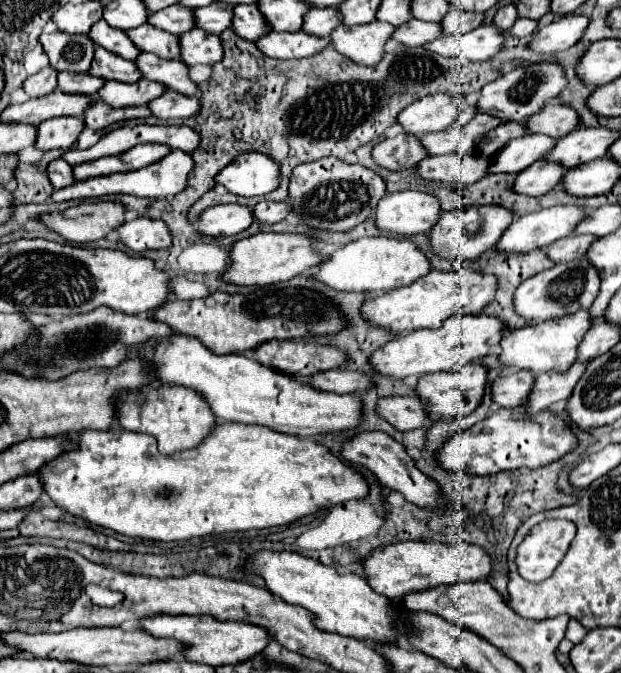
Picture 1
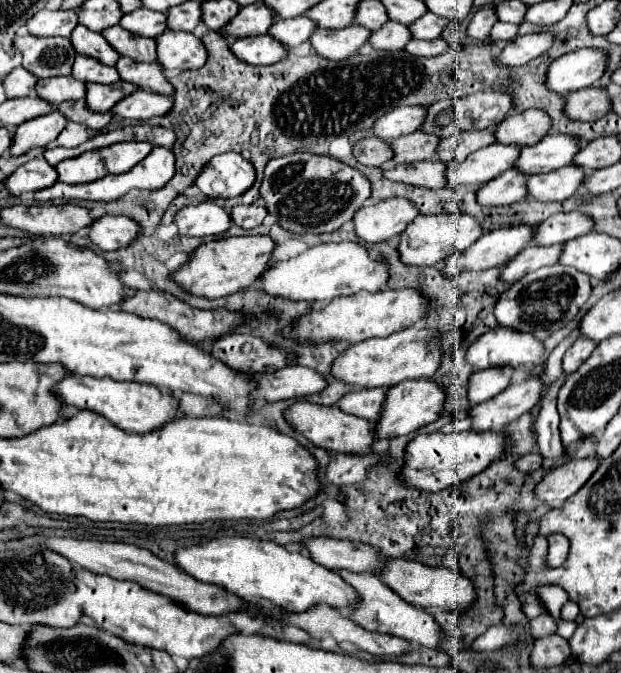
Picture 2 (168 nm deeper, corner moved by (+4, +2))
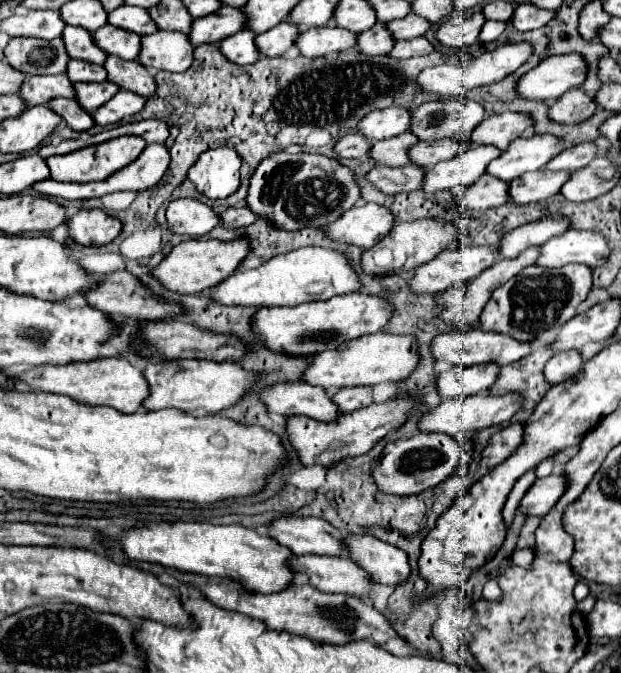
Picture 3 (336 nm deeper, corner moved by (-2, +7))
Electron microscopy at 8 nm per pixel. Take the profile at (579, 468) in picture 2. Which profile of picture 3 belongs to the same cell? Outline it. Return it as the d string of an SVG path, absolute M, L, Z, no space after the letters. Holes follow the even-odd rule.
M549 475L545 479L537 479L525 497L519 503L519 509L525 517L543 517L563 495L565 491L563 475Z

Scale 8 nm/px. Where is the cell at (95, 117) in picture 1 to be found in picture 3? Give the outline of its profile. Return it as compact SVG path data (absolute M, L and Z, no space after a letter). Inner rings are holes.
M57 97L57 99L51 99L47 105L51 111L57 111L57 115L61 115L61 119L65 119L67 125L75 131L87 131L89 127L95 125L93 117L87 111L83 111L75 99Z

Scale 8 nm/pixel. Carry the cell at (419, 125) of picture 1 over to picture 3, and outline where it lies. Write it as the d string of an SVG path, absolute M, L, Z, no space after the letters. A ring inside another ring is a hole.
M391 107L391 109L375 109L369 115L361 117L357 123L357 129L367 141L379 141L389 139L395 135L401 135L409 129L411 123L411 111L403 107Z

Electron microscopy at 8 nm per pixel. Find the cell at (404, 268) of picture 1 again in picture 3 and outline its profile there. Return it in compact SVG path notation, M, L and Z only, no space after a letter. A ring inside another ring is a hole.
M301 247L285 255L277 255L257 269L237 271L229 279L209 289L209 297L219 305L241 307L293 307L307 301L327 301L359 289L359 277L351 269L345 255L323 247Z

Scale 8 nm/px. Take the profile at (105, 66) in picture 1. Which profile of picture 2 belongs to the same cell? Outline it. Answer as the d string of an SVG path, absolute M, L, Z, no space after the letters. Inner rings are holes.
M77 56L73 64L73 76L83 82L97 82L97 84L115 84L119 82L119 72L115 66L99 64L99 60L91 60L91 56Z

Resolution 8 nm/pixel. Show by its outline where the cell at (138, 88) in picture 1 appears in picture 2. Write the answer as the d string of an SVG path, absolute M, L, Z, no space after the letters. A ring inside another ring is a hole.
M125 80L115 84L87 84L87 106L95 112L107 112L135 90L139 88L135 88L135 84L127 84Z

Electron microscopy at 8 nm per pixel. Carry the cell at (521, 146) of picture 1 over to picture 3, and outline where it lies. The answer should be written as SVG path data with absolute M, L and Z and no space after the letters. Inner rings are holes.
M491 145L471 147L449 161L441 161L441 163L425 169L421 189L425 193L435 193L435 191L443 191L443 189L451 191L455 187L469 187L473 183L473 179L479 179L485 173L485 167L497 155L501 155L501 151Z

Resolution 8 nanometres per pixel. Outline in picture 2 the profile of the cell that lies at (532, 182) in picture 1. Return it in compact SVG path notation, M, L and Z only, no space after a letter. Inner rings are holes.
M507 170L499 174L497 178L489 180L477 190L477 200L483 206L505 206L515 204L527 196L527 190L523 188L523 182L527 184L527 176Z

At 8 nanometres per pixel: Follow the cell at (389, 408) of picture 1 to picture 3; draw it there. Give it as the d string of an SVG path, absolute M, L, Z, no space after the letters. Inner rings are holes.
M347 387L339 389L331 401L337 405L339 413L351 413L355 409L367 407L373 403L373 389L371 387Z

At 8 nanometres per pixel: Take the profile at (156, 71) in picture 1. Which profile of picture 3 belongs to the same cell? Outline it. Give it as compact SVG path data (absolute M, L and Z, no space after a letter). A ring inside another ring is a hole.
M111 55L111 57L107 57L103 67L107 71L107 81L119 85L121 89L137 93L141 97L153 95L155 79L145 67L141 67L141 63L117 59L117 57Z

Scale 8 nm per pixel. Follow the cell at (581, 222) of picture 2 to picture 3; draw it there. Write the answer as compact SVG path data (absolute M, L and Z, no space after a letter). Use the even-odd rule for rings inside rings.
M551 215L527 225L521 225L509 233L503 235L503 239L499 241L499 257L503 259L515 259L519 257L519 253L523 253L529 247L541 245L547 239L565 233L569 227L569 219L561 217L561 215Z

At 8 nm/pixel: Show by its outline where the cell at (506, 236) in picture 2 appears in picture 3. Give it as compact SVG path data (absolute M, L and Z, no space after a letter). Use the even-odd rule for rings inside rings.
M481 245L481 247L459 247L453 251L443 251L433 261L423 263L413 271L413 275L409 277L409 289L415 295L435 295L453 285L461 285L475 279L481 271L491 267L495 261L497 261L497 247Z

